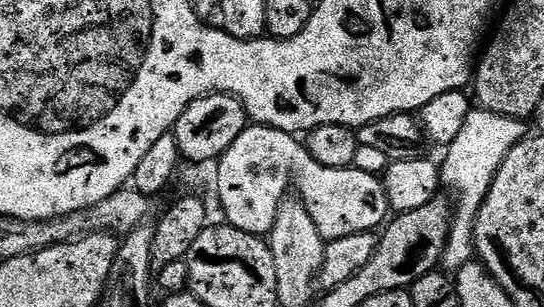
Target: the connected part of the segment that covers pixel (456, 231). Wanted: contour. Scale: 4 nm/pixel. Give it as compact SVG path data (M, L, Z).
M479 107L471 108L469 115L466 117L464 126L462 126L456 139L449 143L445 148L444 159L440 161L440 180L441 184L450 189L457 197L454 197L454 212L452 220L451 234L444 246L441 254L441 266L450 273L455 273L465 266L466 263L475 258L475 232L478 211L481 209L484 194L484 182L482 183L482 173L491 175L496 173L501 166L502 160L506 155L527 137L527 122L521 118L498 115L496 112L490 112L488 109Z

